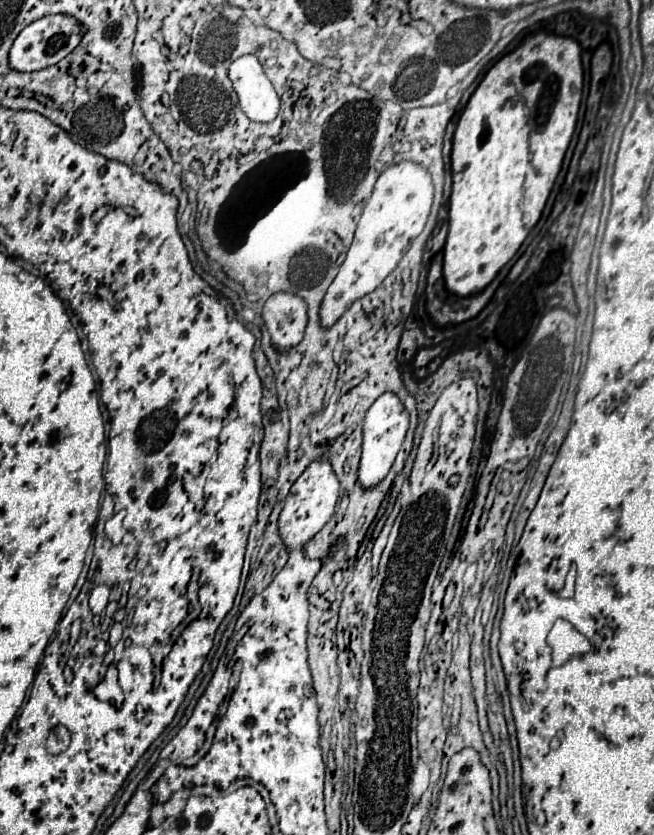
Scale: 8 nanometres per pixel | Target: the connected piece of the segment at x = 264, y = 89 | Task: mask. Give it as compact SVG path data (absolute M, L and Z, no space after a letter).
M248 54L232 62L228 72L242 112L256 122L272 122L280 110L280 98L266 78L256 56Z

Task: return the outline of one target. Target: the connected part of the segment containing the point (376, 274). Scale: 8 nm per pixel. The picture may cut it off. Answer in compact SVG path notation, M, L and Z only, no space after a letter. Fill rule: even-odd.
M400 162L384 170L374 186L372 196L368 198L362 218L356 226L354 240L346 252L346 258L328 286L322 304L320 304L320 324L330 328L354 300L368 296L376 290L388 274L394 272L402 256L408 252L412 238L416 238L430 214L434 196L434 186L430 174L416 162Z

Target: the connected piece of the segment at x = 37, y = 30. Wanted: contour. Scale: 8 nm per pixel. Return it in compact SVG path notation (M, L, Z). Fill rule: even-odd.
M70 14L44 16L44 18L36 20L34 24L28 24L14 40L14 44L10 48L10 58L8 58L10 68L14 68L18 72L36 72L36 70L50 68L76 50L76 46L82 40L82 32L86 32L86 26Z

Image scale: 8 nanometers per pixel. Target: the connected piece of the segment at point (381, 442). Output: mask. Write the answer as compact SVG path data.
M384 392L366 412L364 418L364 444L362 444L362 460L360 460L360 470L358 470L358 480L362 486L370 488L376 486L390 470L402 442L408 430L408 412L398 400L394 392Z

